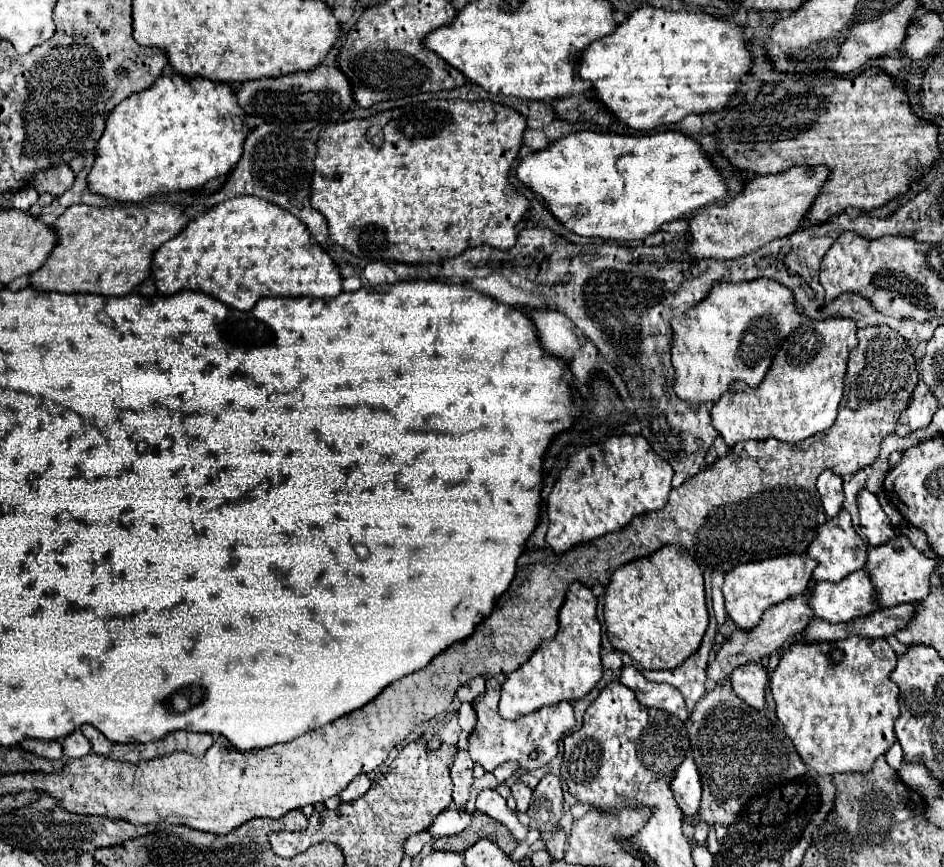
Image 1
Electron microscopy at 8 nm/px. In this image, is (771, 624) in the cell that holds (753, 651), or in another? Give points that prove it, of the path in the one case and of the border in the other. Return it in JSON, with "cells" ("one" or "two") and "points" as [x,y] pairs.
{"cells":"one","points":[[755,636]]}

